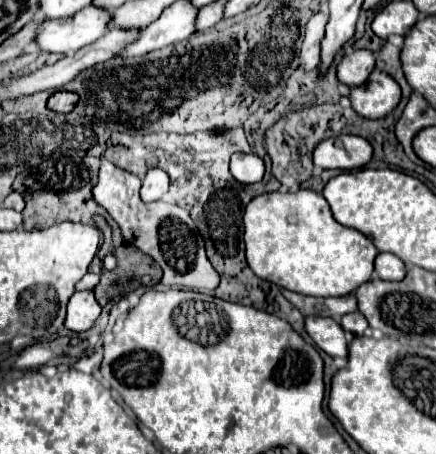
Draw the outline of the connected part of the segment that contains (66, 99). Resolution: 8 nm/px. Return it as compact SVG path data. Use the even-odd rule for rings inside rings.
M60 91L60 93L54 93L50 99L48 99L48 107L56 113L70 113L78 103L78 95L76 93L68 93L68 91Z

